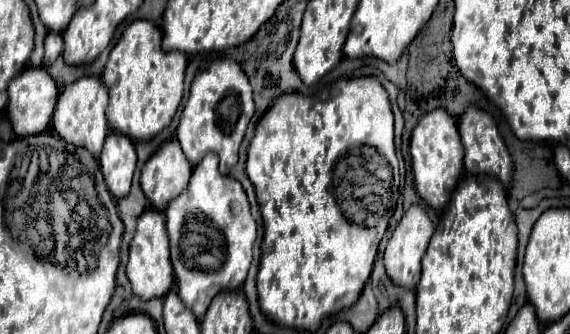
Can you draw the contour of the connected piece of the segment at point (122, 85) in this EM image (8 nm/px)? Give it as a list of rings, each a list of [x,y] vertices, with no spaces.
[[[134,21],[126,27],[122,39],[116,43],[116,47],[110,53],[110,59],[102,73],[102,83],[108,87],[110,103],[106,107],[106,117],[110,123],[110,129],[116,133],[122,133],[130,137],[132,141],[150,141],[156,137],[162,129],[166,129],[182,101],[184,91],[184,71],[186,71],[186,55],[184,53],[164,53],[162,47],[162,33],[160,29],[150,21]]]

